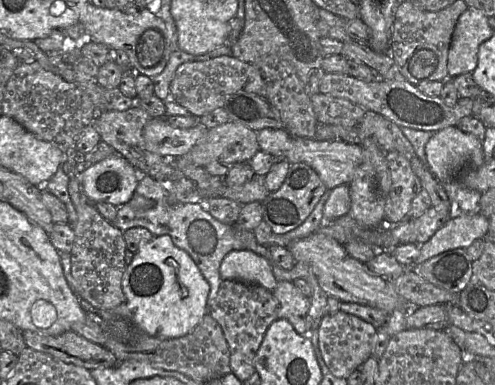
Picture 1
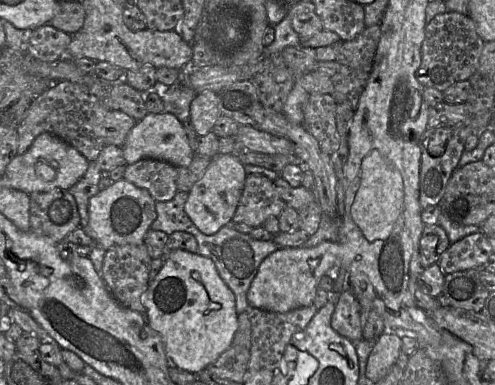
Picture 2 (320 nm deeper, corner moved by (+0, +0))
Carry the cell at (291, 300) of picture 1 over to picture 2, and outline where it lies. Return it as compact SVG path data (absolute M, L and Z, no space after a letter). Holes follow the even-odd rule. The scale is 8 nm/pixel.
M350 291L340 294L331 318L332 328L341 336L357 342L363 339L361 305Z

